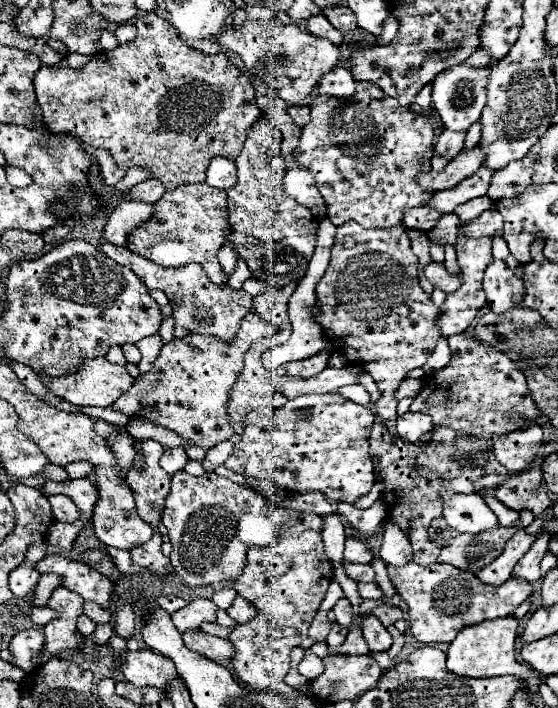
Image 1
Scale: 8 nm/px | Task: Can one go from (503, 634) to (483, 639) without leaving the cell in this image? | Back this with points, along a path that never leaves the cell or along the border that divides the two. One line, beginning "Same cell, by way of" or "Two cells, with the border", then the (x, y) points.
Same cell, by way of (494, 635)

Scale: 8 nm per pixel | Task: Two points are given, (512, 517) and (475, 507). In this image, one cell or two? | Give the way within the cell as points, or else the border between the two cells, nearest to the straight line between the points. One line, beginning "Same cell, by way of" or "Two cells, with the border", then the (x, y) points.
Two cells, with the border (476, 492), (497, 515), (499, 525)

